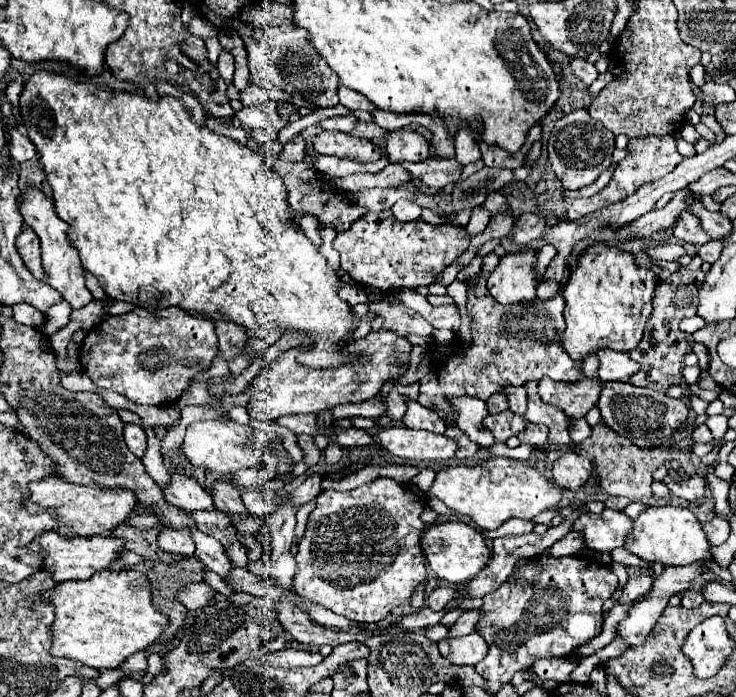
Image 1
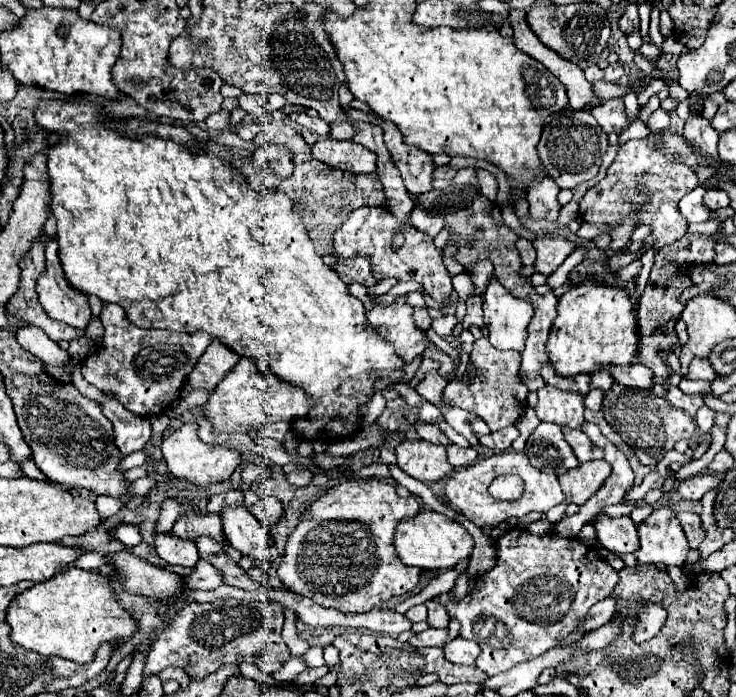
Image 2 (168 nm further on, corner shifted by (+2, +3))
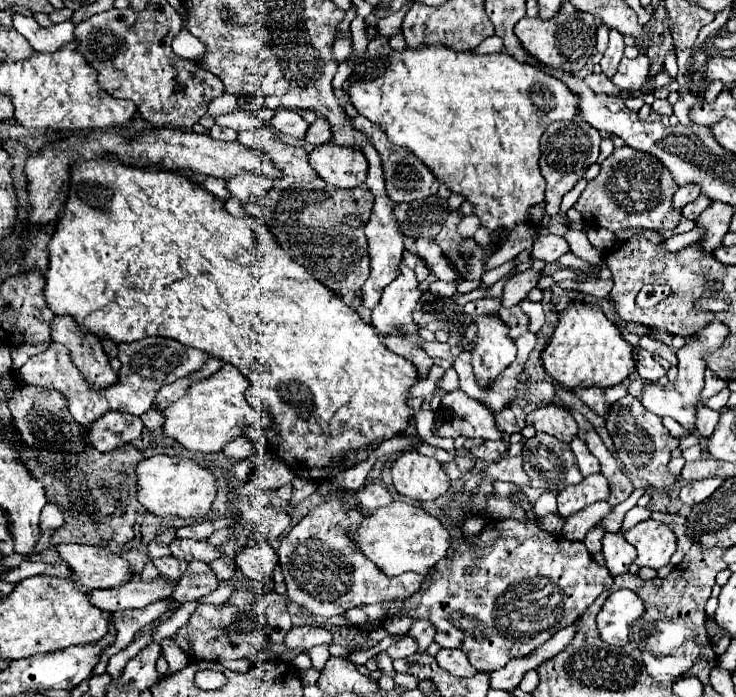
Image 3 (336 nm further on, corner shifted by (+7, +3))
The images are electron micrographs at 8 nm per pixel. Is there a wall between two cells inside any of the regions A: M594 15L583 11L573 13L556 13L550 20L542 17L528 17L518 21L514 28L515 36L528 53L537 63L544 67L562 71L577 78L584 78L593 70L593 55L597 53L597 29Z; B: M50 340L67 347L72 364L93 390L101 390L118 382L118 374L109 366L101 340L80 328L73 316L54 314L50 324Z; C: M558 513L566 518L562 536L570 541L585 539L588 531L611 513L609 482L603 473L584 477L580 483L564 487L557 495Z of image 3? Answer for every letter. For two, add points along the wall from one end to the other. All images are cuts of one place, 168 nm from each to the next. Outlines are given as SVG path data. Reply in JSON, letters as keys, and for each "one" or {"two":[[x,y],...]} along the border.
{"A":"one","B":"one","C":{"two":[[607,500],[592,502],[580,510],[572,512],[566,518]]}}

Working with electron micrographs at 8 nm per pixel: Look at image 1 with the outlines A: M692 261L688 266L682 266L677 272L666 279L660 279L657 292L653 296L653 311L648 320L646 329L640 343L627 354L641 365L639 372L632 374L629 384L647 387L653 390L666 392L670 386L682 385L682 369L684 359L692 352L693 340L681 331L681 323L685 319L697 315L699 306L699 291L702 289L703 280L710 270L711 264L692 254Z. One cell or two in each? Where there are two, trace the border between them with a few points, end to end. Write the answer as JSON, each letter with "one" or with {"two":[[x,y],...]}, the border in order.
{"A":"one"}

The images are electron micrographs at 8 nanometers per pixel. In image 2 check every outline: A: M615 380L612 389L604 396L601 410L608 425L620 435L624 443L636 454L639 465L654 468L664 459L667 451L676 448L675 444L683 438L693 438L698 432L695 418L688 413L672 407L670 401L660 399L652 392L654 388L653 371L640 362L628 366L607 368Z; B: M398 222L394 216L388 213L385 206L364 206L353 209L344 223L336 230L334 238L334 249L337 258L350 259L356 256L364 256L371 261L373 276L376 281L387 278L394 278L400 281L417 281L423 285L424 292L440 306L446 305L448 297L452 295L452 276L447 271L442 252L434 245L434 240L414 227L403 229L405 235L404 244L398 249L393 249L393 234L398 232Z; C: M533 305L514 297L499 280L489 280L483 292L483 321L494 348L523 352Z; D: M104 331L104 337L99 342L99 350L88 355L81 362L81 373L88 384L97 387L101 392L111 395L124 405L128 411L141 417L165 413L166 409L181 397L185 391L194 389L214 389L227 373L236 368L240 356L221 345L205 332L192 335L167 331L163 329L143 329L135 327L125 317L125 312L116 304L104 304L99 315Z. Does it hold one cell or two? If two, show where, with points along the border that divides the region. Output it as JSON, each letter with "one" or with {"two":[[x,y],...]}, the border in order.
{"A":{"two":[[615,384],[625,384],[628,387],[651,390]]},"B":"one","C":"one","D":{"two":[[212,337],[205,351],[185,377],[184,389]]}}

